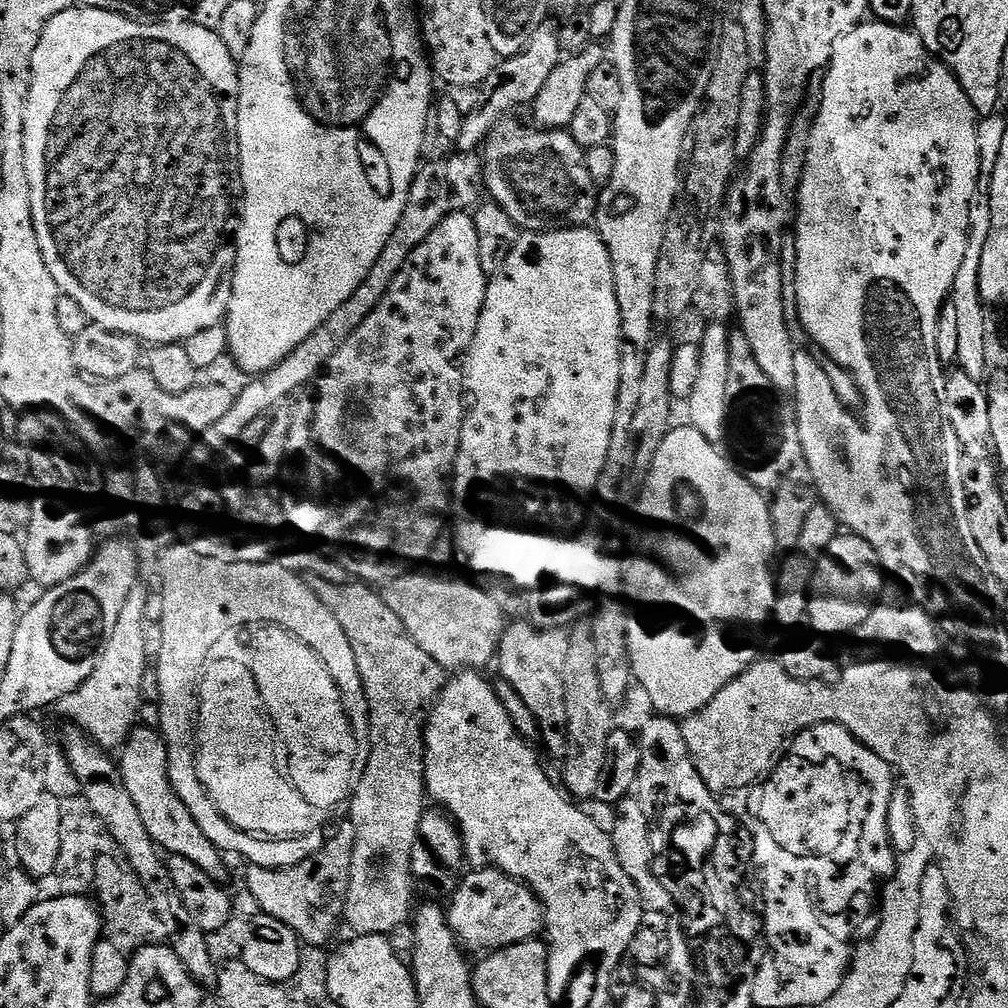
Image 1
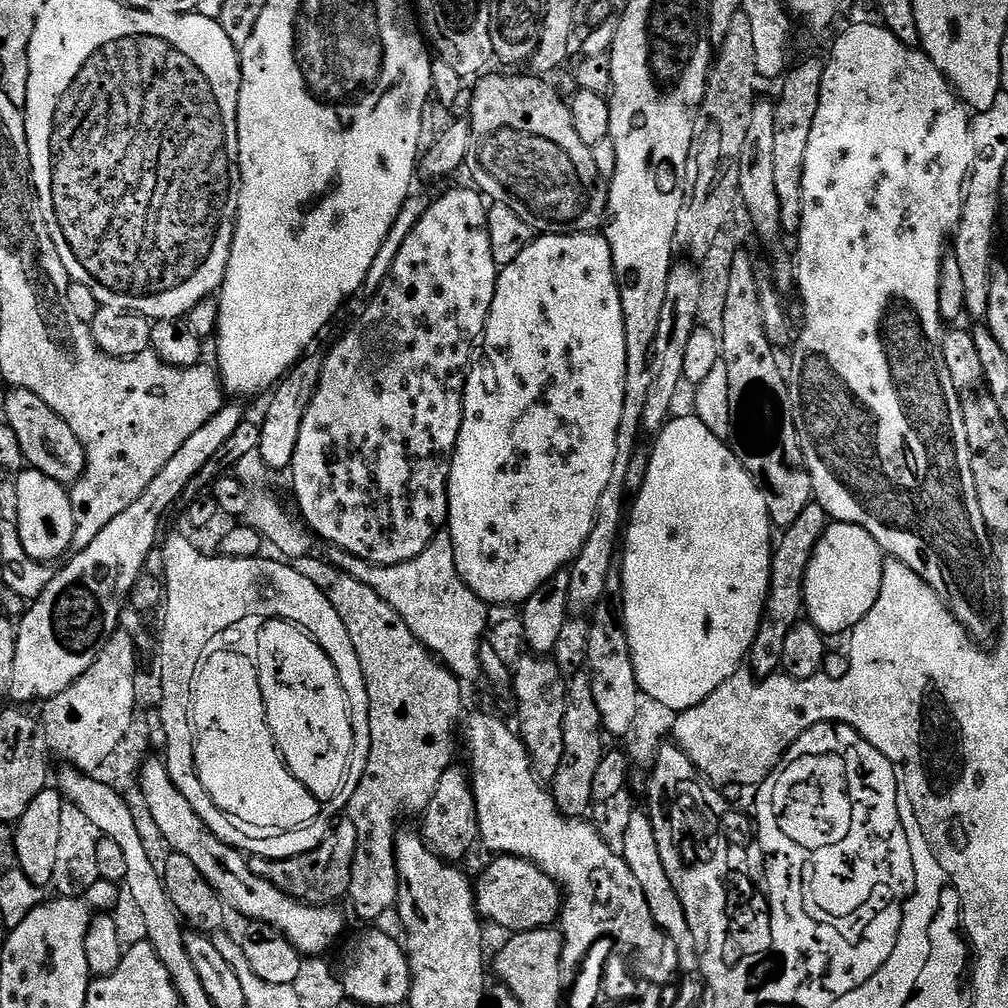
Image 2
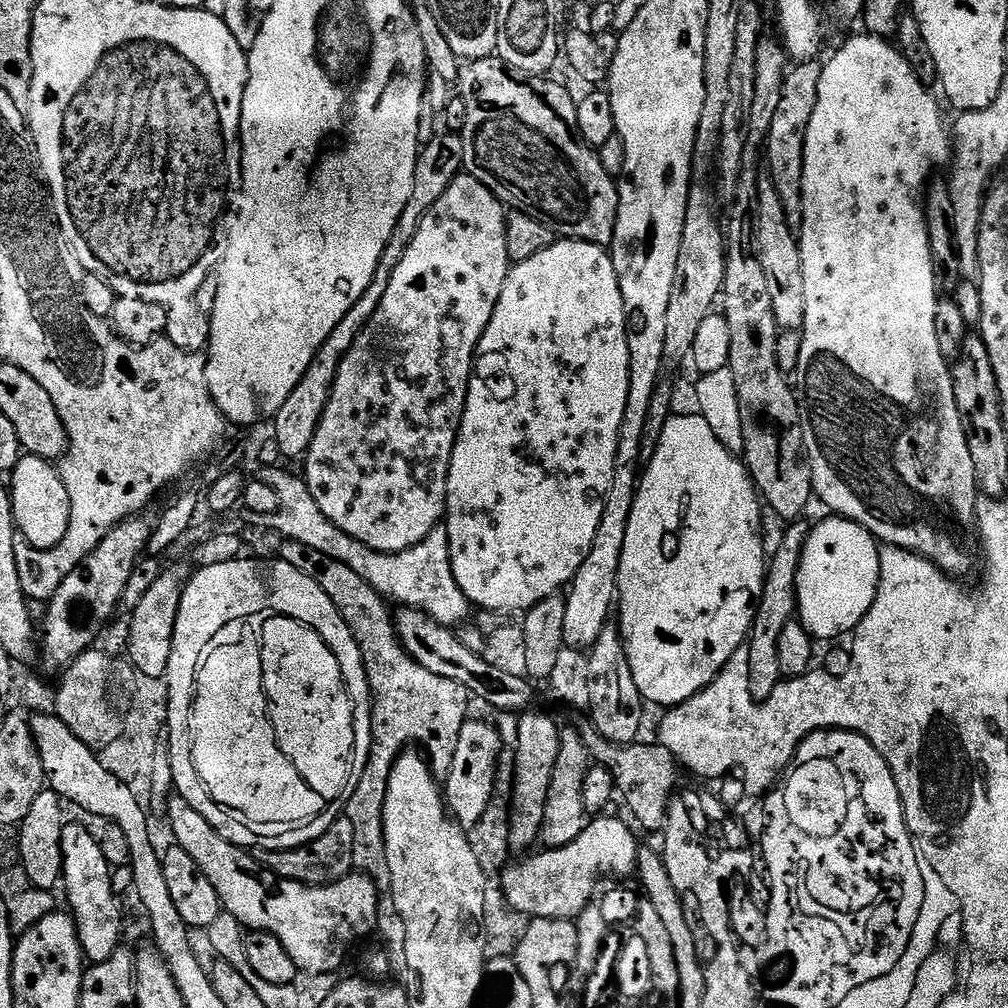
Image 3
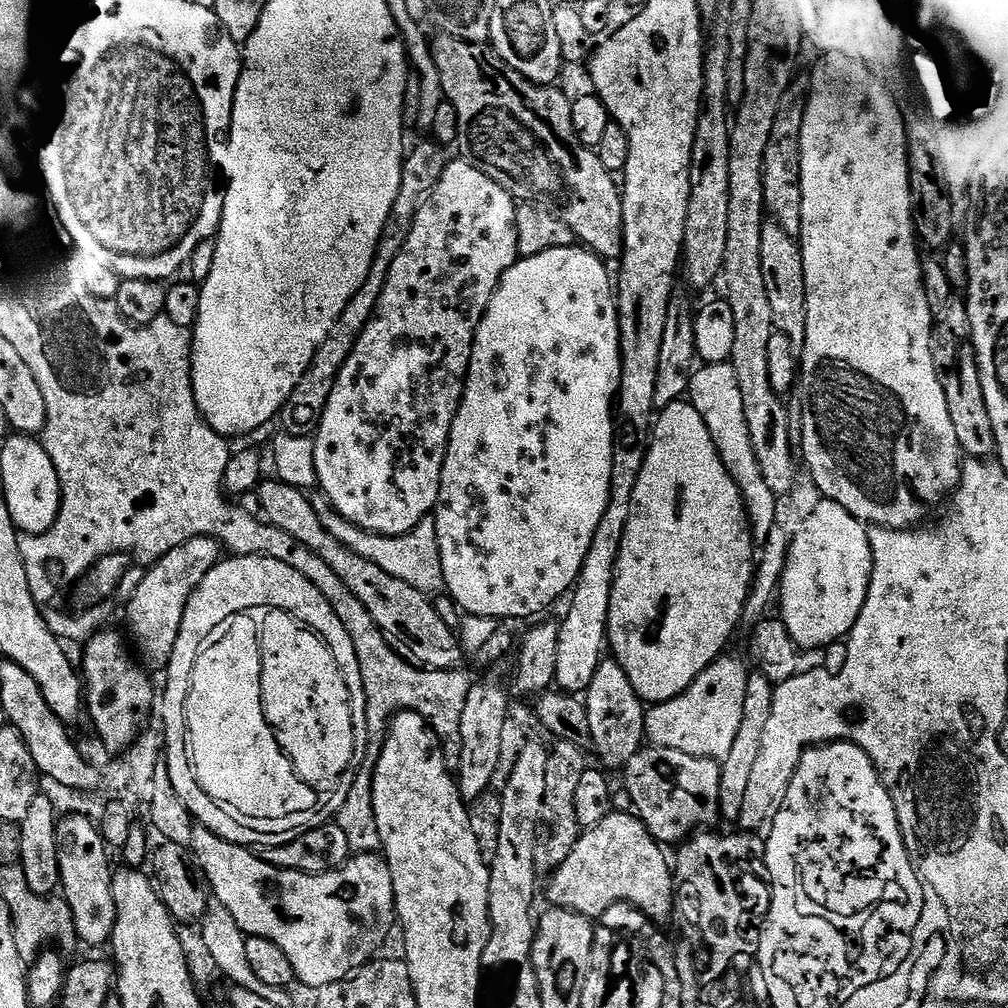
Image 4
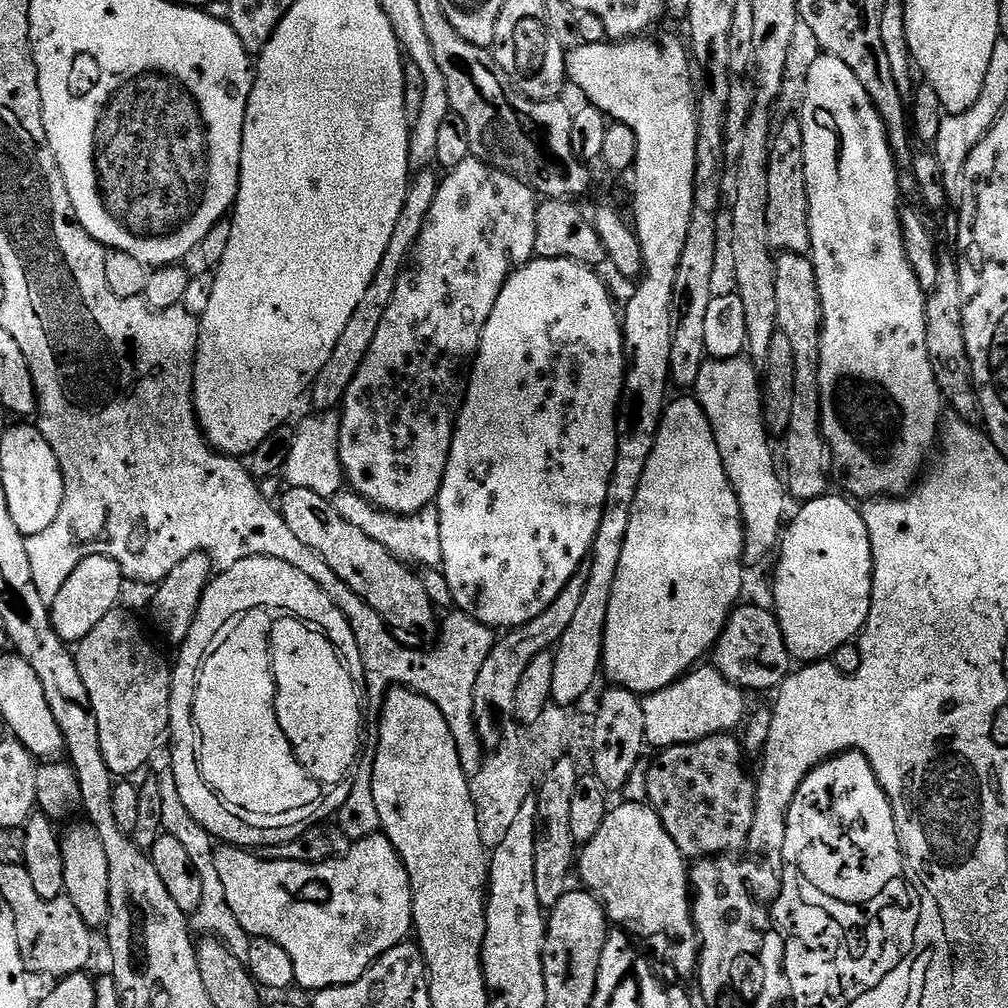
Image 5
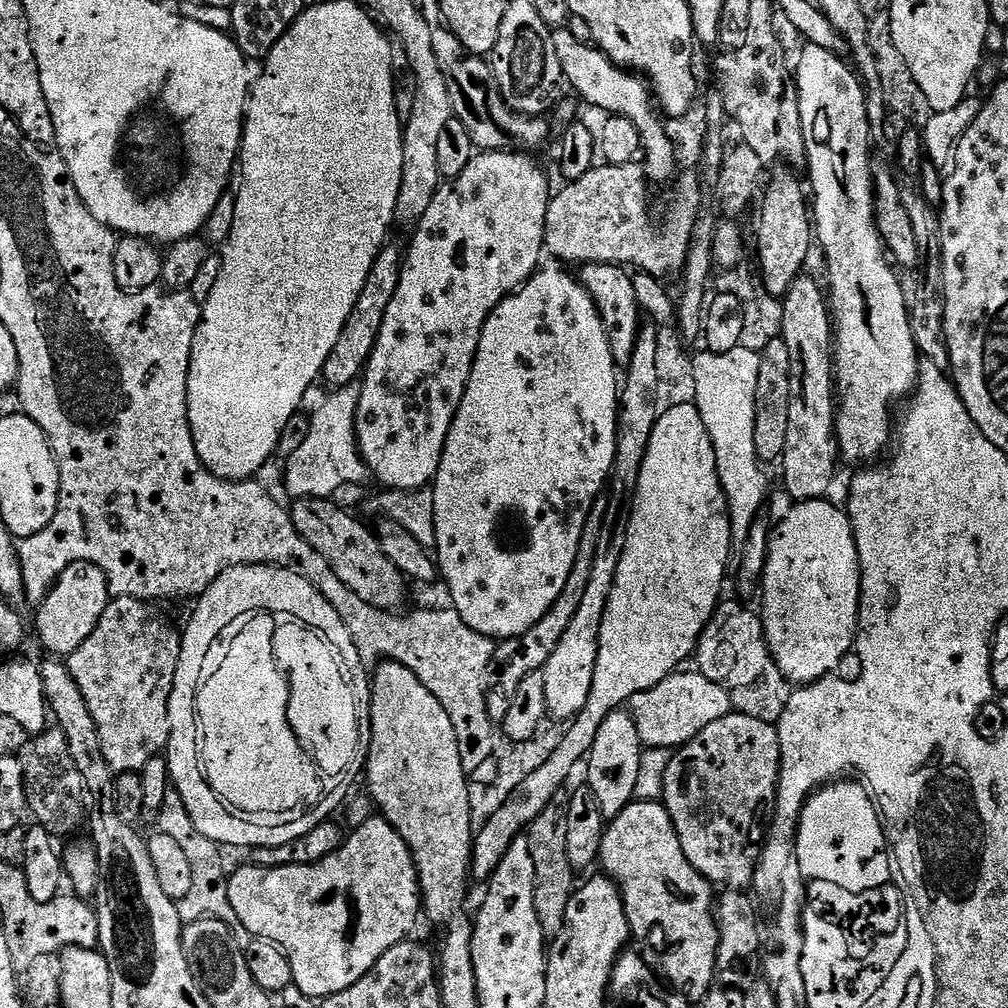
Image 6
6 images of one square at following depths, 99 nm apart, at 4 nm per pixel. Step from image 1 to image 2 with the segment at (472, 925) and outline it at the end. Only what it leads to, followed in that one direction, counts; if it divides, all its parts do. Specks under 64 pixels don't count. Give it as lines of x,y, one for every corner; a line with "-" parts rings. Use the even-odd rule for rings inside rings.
497,855
478,876
474,891
476,911
487,923
489,920
490,923
505,928
505,933
508,934
555,925
562,907
559,884
529,860
519,860
516,856

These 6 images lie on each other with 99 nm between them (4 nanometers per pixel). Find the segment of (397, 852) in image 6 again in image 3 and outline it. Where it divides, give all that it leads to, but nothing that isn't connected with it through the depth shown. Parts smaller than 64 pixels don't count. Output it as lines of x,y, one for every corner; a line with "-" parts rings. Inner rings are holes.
179,794
173,795
166,805
166,817
172,827
175,847
186,850
194,862
198,862
198,870
210,878
214,890
218,890
218,898
223,911
229,912
245,929
253,932
269,932
286,946
286,954
294,958
297,969
301,973
309,972
312,976
324,976
327,972
336,972
344,964
348,956
348,947
364,940
376,928
376,919
380,916
381,889
369,876
349,874
333,884
303,884
293,880
281,880
273,872
268,871
251,851
231,844
223,836
217,834

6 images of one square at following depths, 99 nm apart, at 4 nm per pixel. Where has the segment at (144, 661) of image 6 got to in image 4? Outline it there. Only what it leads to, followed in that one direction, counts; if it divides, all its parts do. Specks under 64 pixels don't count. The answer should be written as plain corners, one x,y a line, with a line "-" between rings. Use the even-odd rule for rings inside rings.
99,631
82,648
82,651
84,651
82,681
86,689
86,712
87,715
92,715
92,724
96,727
96,732
100,735
100,740
104,743
105,750
124,754
141,739
142,733
149,727
148,719
151,718
152,707
156,704
156,692
152,689
151,678
147,676
149,673
139,663
136,665
132,661
132,656
128,653
128,648
124,645
123,638
116,632
108,631

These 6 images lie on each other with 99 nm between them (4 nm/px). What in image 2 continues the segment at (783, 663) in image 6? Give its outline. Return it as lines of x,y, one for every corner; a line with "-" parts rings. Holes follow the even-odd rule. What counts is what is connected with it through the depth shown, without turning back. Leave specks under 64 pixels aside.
829,523
817,542
805,574
803,607
810,623
828,638
839,632
851,633
858,622
870,614
870,606
878,602
885,559
886,553
862,526

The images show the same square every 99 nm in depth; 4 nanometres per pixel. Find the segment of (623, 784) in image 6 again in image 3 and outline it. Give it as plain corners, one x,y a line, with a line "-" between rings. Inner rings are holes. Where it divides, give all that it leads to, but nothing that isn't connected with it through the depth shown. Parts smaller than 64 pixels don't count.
615,623
605,624
602,634
598,634
596,643
587,653
589,660
590,698
586,709
590,722
611,744
626,745
633,743
644,724
646,701
641,696
626,658
624,639
620,637
619,627

